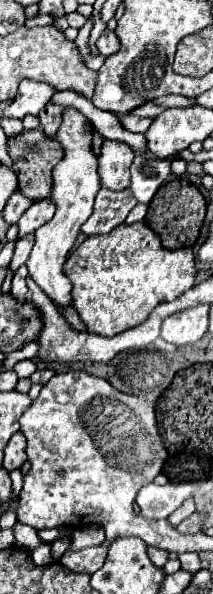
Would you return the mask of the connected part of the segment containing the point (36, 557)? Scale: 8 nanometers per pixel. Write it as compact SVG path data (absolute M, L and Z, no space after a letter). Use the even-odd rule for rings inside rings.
M43 544L43 546L39 546L39 548L37 548L37 550L31 554L33 562L35 562L37 566L51 564L51 554L49 554L49 550L51 550L51 546L49 546L49 544Z

